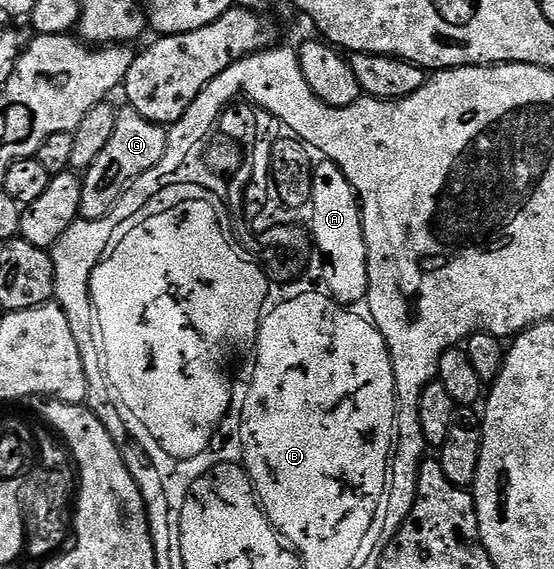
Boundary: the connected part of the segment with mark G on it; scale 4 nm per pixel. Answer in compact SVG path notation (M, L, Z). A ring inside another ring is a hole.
M127 106L121 107L116 114L116 125L114 126L114 134L110 134L110 142L106 142L102 154L98 154L98 158L94 158L92 165L83 173L84 185L82 186L80 219L97 220L106 214L110 214L110 210L122 198L124 191L138 178L142 178L142 174L154 170L154 166L158 166L158 162L162 162L167 145L168 128L165 125L155 124L146 118L142 118L142 114L138 114L138 110Z

